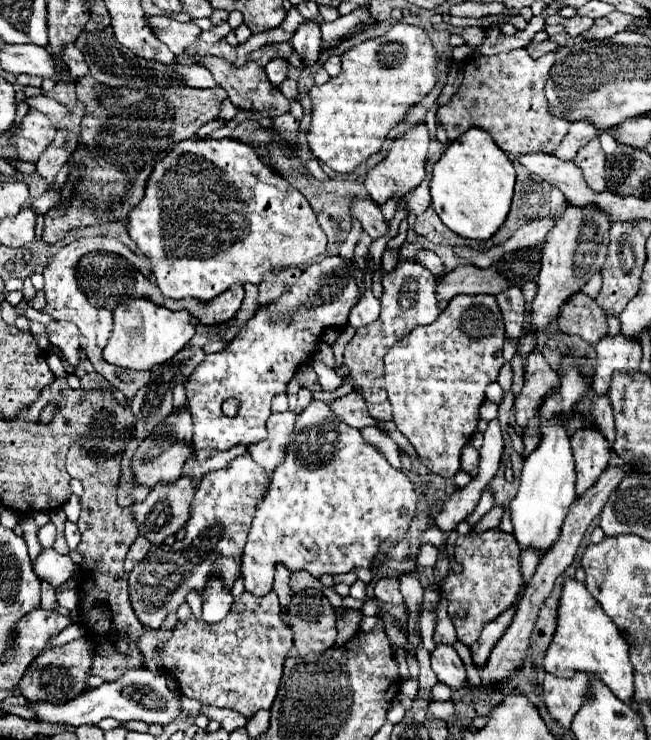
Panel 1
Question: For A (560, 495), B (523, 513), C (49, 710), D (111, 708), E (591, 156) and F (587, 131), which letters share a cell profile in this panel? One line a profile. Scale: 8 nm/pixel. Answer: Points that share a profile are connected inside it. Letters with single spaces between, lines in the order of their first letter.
A B
C D
E
F

